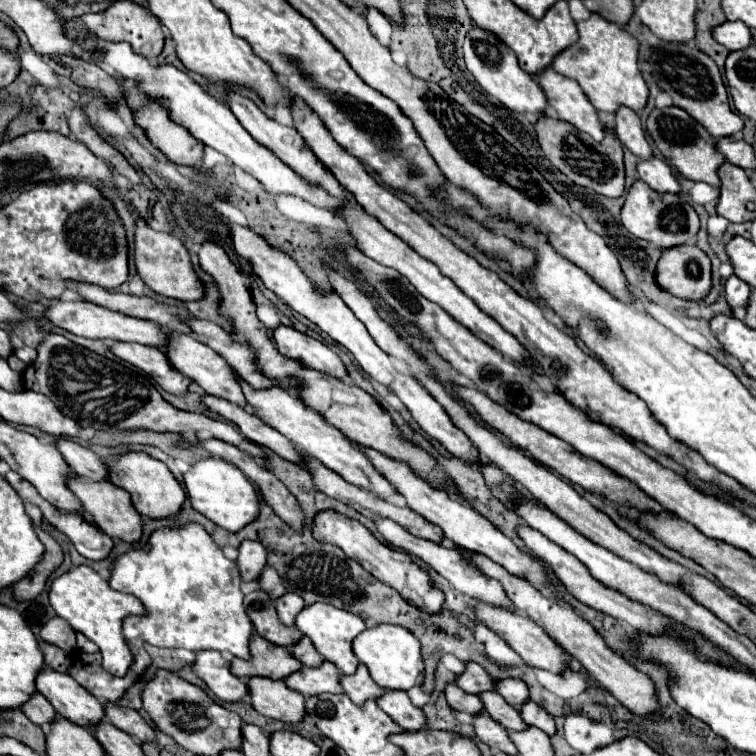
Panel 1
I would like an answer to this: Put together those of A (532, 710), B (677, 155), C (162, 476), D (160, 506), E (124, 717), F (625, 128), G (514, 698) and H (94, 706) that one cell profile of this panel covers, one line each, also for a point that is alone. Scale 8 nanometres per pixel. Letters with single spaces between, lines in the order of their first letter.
A
B
C D
E
F
G
H

